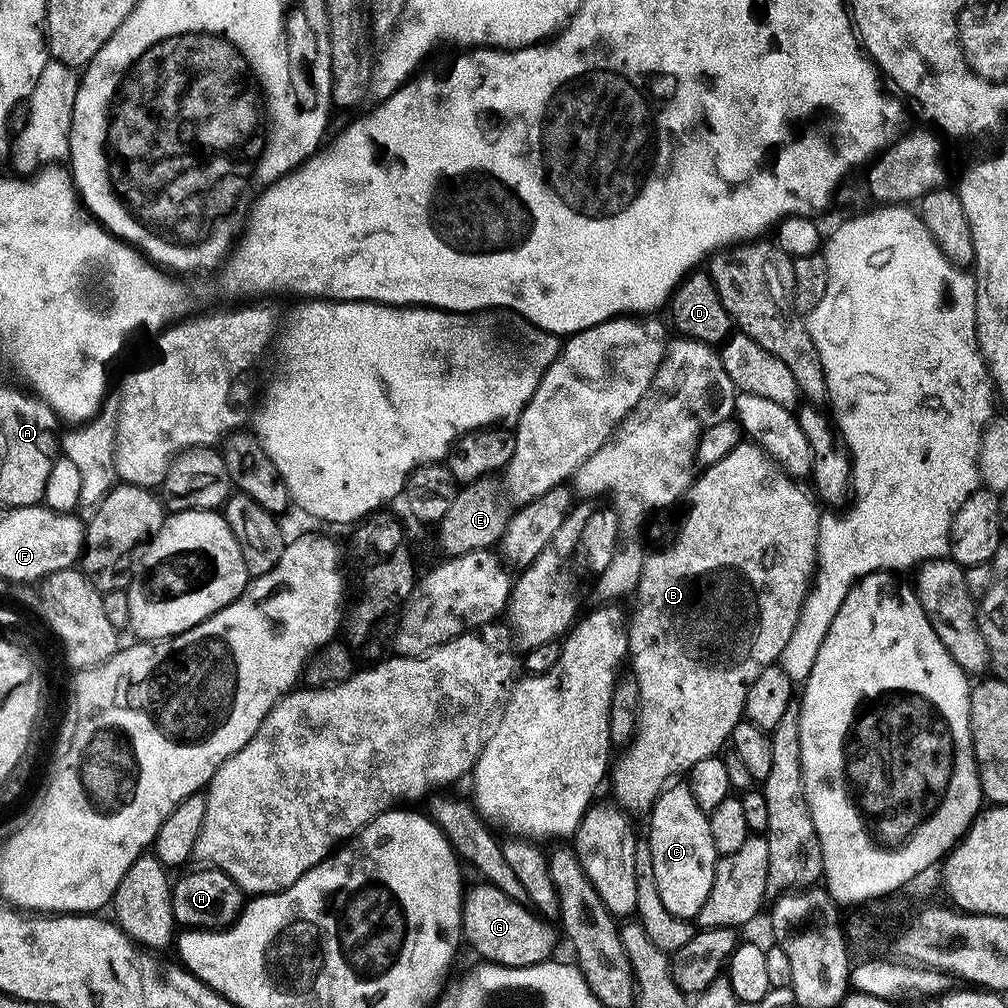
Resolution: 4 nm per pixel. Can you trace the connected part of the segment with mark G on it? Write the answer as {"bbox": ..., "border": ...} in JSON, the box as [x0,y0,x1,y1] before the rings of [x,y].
{"bbox":[463,882,541,969],"border":[[[487,882],[465,893],[463,937],[485,963],[522,969],[541,963],[539,917]]]}

